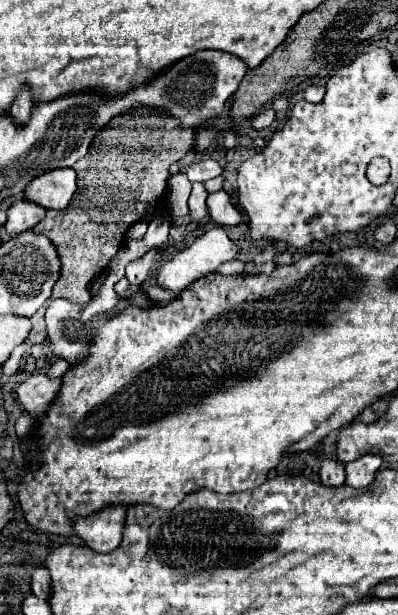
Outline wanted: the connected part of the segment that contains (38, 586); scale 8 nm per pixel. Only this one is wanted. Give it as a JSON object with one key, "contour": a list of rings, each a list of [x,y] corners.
{"contour":[[[38,567],[29,575],[30,591],[38,598],[48,599],[51,593],[51,577],[46,568]]]}

